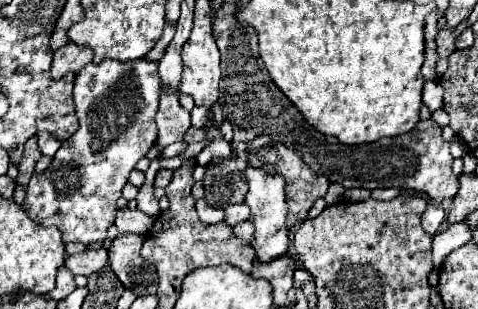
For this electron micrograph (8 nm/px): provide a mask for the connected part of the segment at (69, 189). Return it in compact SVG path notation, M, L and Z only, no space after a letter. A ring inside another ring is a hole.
M103 60L101 64L85 66L77 78L73 88L73 98L77 106L79 130L57 150L53 156L51 168L33 176L27 184L27 196L23 202L23 210L27 216L41 226L57 226L63 234L63 242L81 242L85 246L93 242L103 242L107 238L107 228L113 224L117 214L117 200L121 198L121 190L127 184L131 170L137 160L141 160L147 150L157 140L155 126L155 110L159 106L159 72L155 62L147 60Z

